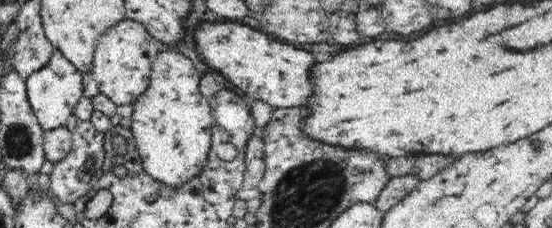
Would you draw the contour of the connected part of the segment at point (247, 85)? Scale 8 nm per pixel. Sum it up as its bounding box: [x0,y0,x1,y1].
[195,20,317,109]

